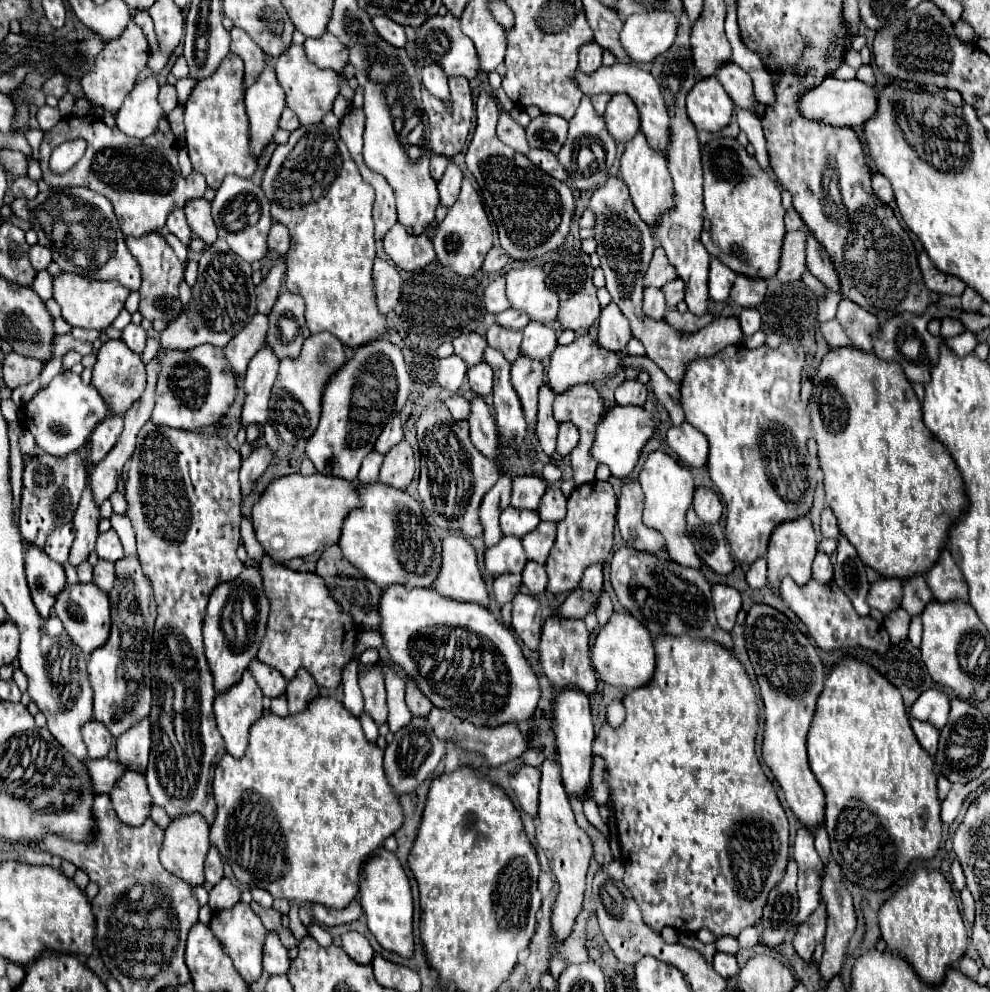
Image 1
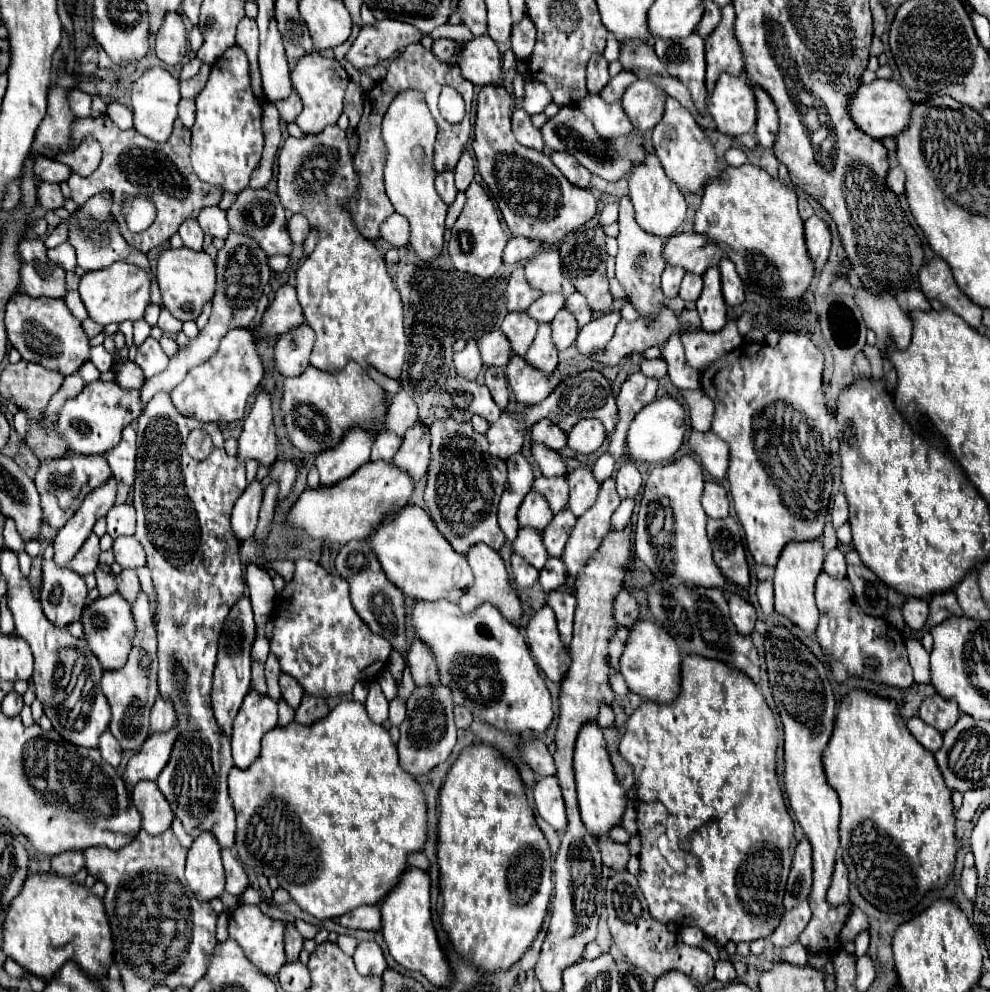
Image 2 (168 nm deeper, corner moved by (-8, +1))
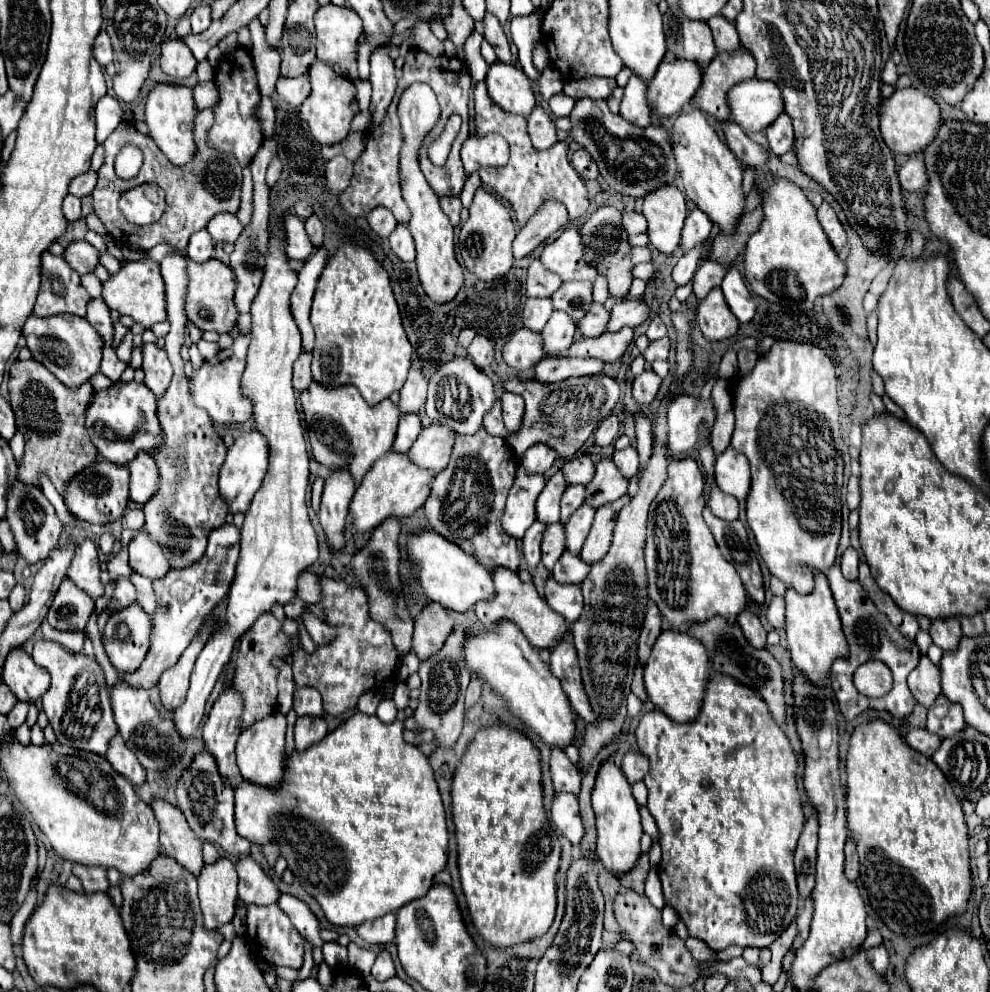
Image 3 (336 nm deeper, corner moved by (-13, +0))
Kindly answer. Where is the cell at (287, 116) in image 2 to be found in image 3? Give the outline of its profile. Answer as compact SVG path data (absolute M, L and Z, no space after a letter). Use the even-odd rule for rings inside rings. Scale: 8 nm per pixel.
M279 76L279 80L277 80L277 92L291 106L301 106L301 102L311 92L311 84L309 84L307 76L295 76L295 78Z

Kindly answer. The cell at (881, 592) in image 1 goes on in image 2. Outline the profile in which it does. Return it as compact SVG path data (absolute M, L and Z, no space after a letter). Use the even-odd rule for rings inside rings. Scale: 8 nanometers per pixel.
M908 597L902 607L900 607L904 621L908 627L914 627L916 631L922 631L926 617L928 617L928 601L926 599L918 599L918 597Z

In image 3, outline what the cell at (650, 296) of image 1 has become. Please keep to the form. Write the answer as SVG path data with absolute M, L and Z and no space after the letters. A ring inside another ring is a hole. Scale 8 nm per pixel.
M691 248L687 254L683 254L679 258L679 262L675 264L673 268L673 280L681 286L681 284L687 284L695 272L695 266L697 266L697 260L701 256L701 250L699 248Z

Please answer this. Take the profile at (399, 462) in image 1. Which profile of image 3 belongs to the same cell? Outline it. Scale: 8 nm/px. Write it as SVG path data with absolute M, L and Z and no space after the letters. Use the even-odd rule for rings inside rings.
M431 424L423 428L411 450L407 452L419 468L429 468L433 472L441 472L451 458L455 432L443 424Z

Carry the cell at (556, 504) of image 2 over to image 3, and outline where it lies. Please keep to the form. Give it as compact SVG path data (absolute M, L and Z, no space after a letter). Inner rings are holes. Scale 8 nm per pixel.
M567 486L565 494L561 498L561 522L563 524L583 504L583 500L585 500L585 486Z

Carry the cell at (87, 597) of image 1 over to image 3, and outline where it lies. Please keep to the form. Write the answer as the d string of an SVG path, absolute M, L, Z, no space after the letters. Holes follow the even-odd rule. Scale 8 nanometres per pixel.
M129 606L109 616L105 652L119 674L135 672L149 652L151 616L141 606Z

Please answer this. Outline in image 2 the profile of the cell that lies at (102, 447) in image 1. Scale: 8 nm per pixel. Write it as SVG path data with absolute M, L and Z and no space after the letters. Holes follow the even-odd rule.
M132 425L124 427L122 439L116 447L104 453L114 475L120 477L120 483L132 485L134 481L134 459L136 459L136 431Z

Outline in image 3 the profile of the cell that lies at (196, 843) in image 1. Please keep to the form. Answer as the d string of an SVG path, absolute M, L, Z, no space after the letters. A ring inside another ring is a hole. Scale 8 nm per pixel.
M227 858L205 866L199 876L199 902L203 912L203 928L217 930L235 916L237 902L237 870Z

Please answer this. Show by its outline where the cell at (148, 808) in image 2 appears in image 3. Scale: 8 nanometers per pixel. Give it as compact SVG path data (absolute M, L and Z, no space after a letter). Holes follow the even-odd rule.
M155 800L151 808L155 812L155 818L159 820L161 846L165 854L171 856L175 862L179 862L193 876L199 876L205 866L201 850L203 840L195 836L195 832L189 828L179 808L171 806L165 800Z

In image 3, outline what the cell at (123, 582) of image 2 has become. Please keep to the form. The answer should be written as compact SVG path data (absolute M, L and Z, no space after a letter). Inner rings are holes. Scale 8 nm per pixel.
M133 574L131 582L137 588L137 602L139 602L139 606L147 614L153 614L157 610L157 606L159 606L157 598L155 598L155 592L153 592L153 580L149 580L145 576L139 576L139 574Z

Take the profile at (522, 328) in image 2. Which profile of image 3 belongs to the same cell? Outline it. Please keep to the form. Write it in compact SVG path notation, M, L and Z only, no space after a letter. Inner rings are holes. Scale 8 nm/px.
M529 298L523 312L523 326L541 332L553 312L551 298Z

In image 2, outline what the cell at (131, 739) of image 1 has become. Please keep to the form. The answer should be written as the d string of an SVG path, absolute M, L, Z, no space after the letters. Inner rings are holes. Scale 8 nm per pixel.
M158 695L152 713L150 713L150 731L148 735L154 735L156 731L168 731L174 725L174 707L170 701Z

